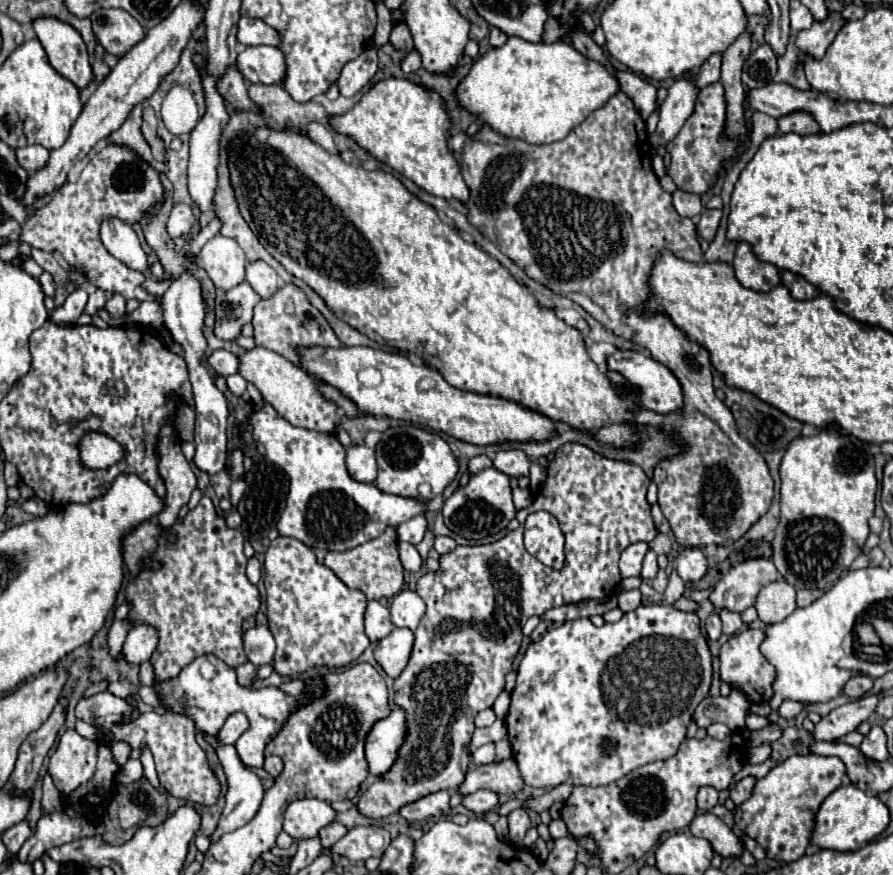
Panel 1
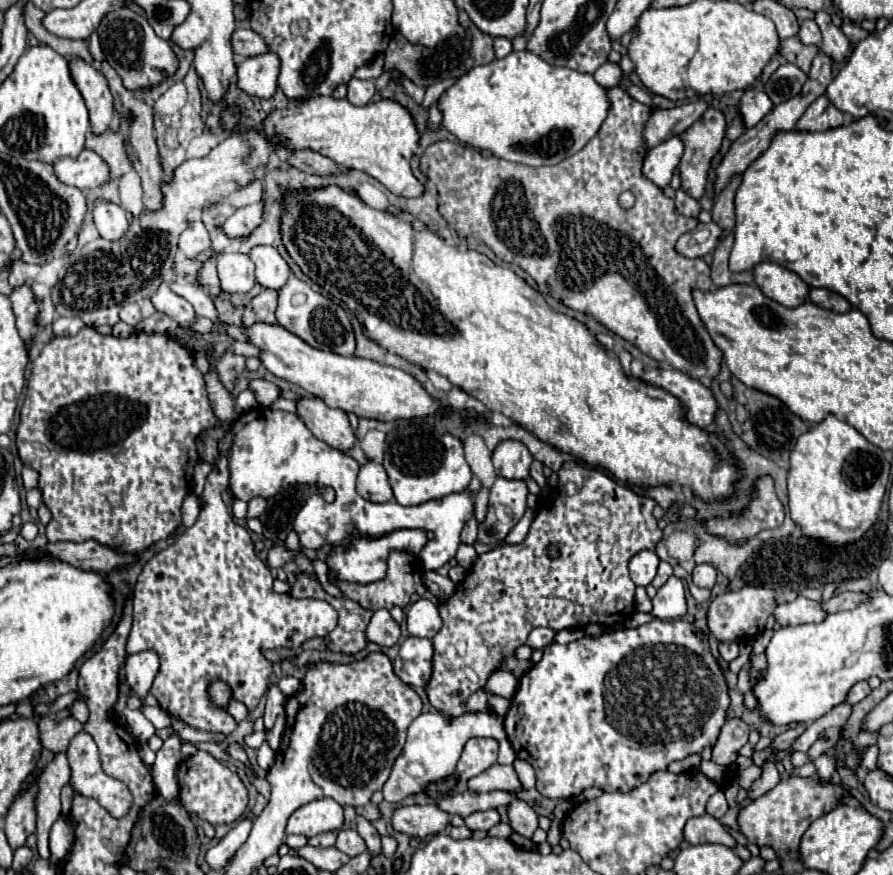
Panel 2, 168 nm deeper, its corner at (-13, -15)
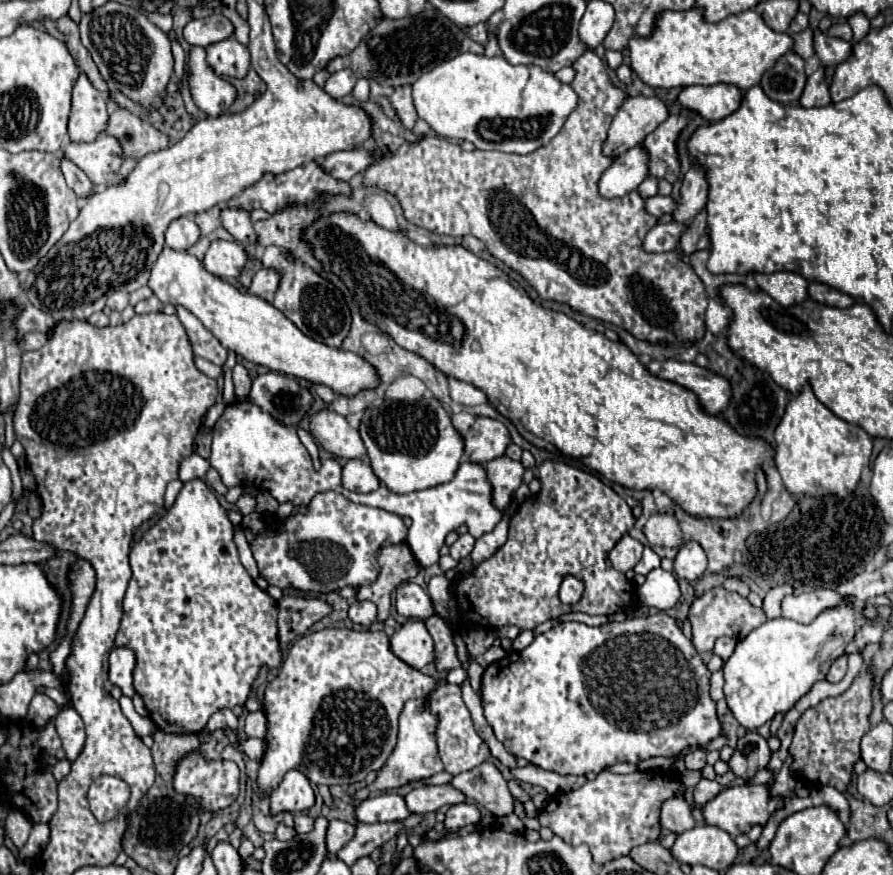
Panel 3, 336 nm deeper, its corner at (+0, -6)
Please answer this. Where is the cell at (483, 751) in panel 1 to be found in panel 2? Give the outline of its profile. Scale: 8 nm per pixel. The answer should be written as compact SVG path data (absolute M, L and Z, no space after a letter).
M505 739L499 743L499 763L501 765L511 765L515 761L515 751L511 747L511 743Z

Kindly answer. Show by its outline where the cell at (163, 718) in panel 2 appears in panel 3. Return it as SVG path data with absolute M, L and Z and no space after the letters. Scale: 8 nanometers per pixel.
M120 646L110 652L110 682L116 684L124 696L134 696L132 674L136 666L136 652L132 648Z

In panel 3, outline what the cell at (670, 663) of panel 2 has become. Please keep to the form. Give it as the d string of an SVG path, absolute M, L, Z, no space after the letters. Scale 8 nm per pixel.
M660 612L652 616L628 616L624 622L608 622L602 626L586 626L580 622L560 622L552 630L538 634L530 646L526 646L520 652L512 652L506 658L490 664L484 672L482 678L482 706L484 706L484 716L488 724L492 726L496 738L504 744L504 748L514 754L526 758L530 764L540 766L550 772L558 774L574 774L574 776L584 776L586 772L600 774L608 766L620 764L620 762L642 762L652 756L676 756L678 752L686 750L688 746L704 746L710 740L718 738L720 734L720 720L716 716L716 702L710 698L710 670L706 668L702 656L696 652L694 644L682 634L682 628L678 622Z

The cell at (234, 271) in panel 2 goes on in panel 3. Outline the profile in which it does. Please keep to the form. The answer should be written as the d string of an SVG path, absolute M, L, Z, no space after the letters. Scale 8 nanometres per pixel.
M216 240L210 244L206 256L204 256L204 268L224 280L236 278L244 264L246 264L246 252L238 242L226 242L226 240Z

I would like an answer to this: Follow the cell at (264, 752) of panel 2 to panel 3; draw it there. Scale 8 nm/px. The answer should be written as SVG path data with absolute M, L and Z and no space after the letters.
M262 712L246 714L246 736L248 738L264 738L266 734L266 716Z

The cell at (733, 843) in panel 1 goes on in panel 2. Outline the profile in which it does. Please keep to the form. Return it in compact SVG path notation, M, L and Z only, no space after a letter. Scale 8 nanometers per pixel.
M701 815L701 817L689 819L685 823L683 835L685 835L685 841L691 843L691 845L697 845L697 843L721 843L721 845L727 845L727 847L737 845L737 841L711 815Z

